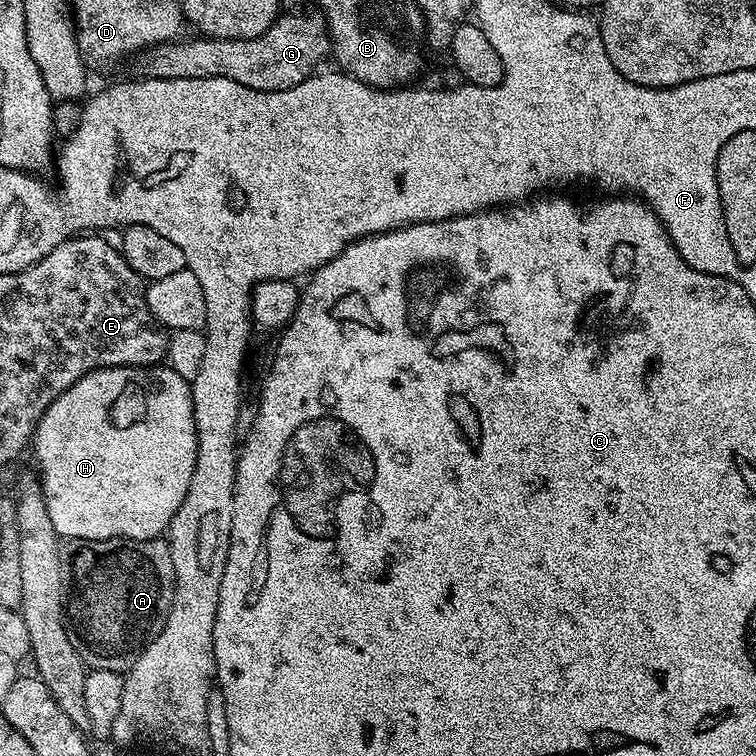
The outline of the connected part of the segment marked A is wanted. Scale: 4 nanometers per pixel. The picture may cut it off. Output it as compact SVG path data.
M167 539L68 540L60 549L60 569L64 583L64 619L74 650L78 650L89 669L127 673L149 642L158 638L172 609L176 575Z

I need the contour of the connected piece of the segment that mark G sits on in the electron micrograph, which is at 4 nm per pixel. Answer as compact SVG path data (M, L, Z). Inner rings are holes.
M319 11L292 12L277 16L258 38L249 40L214 40L211 38L195 38L196 40L181 39L171 44L155 44L147 49L149 80L173 80L174 78L230 78L230 82L238 82L242 86L250 86L250 90L259 92L277 92L290 86L298 86L307 80L321 67L325 59L329 59L332 50L332 40L328 37L328 24Z

